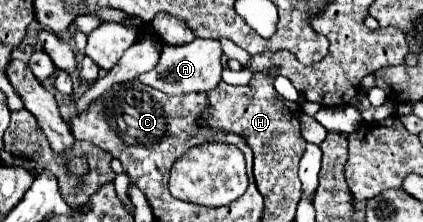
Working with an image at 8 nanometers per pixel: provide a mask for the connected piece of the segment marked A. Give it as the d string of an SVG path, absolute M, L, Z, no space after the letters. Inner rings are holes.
M195 39L187 45L165 45L161 51L161 59L155 65L155 69L139 75L139 81L143 85L151 85L159 91L165 91L167 95L181 95L181 93L193 93L193 91L211 91L221 83L221 43L217 39Z

